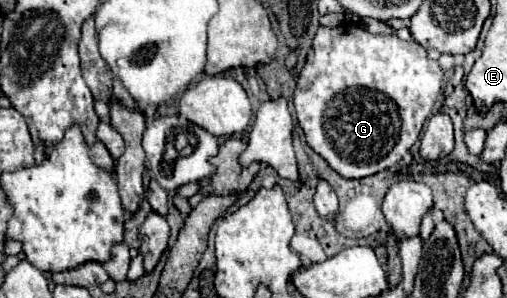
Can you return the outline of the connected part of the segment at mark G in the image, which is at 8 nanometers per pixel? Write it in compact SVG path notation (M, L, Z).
M345 23L345 25L335 27L335 29L319 27L319 31L317 31L317 35L313 39L311 51L307 53L307 63L303 65L303 69L299 73L299 79L297 79L297 89L295 89L295 97L293 97L297 123L303 129L309 147L313 151L317 151L341 177L345 177L345 179L363 179L363 177L375 175L375 173L379 173L379 171L383 171L387 167L393 167L419 141L421 127L423 127L425 119L431 115L435 99L441 93L441 79L443 79L443 69L439 67L437 61L431 61L427 57L427 49L423 49L417 41L401 41L395 35L371 35L369 31L365 31L357 23Z

